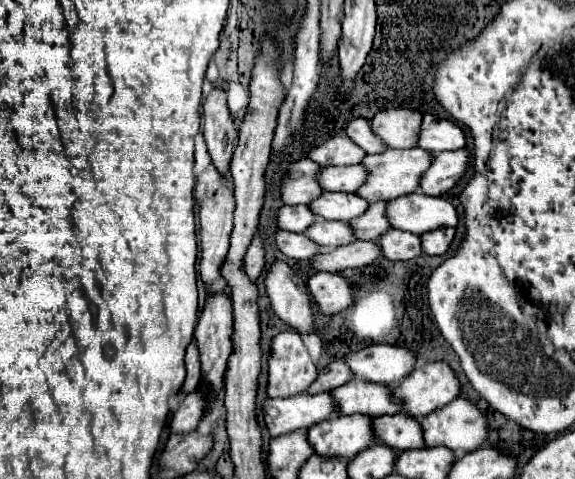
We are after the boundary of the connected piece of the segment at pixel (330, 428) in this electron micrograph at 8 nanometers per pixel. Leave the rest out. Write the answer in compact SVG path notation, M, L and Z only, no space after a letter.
M334 415L308 429L308 443L320 457L352 459L370 445L370 417Z

